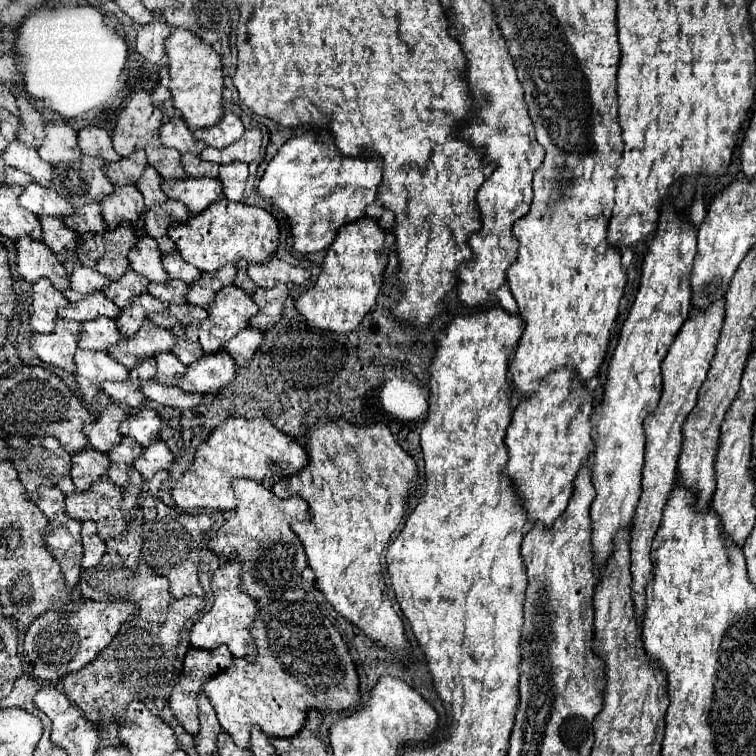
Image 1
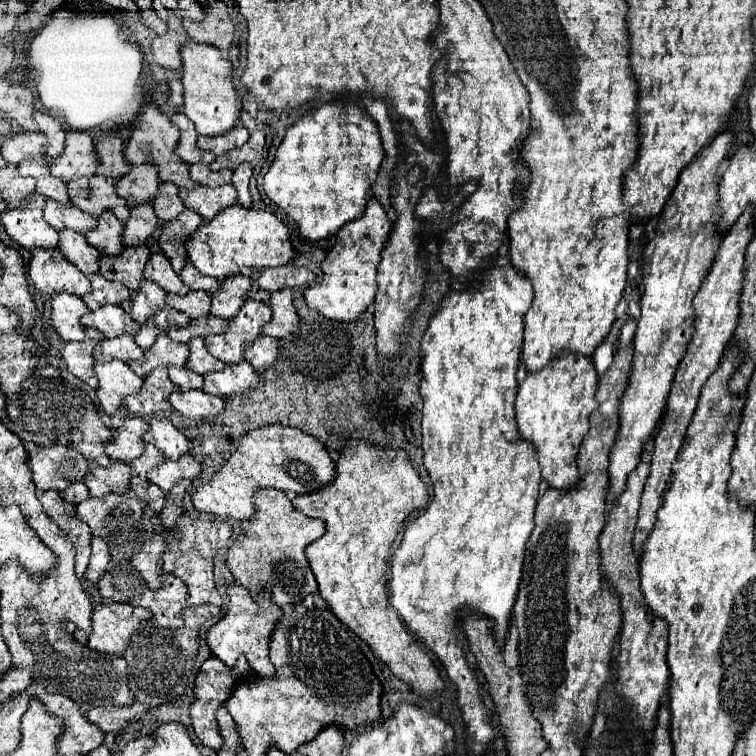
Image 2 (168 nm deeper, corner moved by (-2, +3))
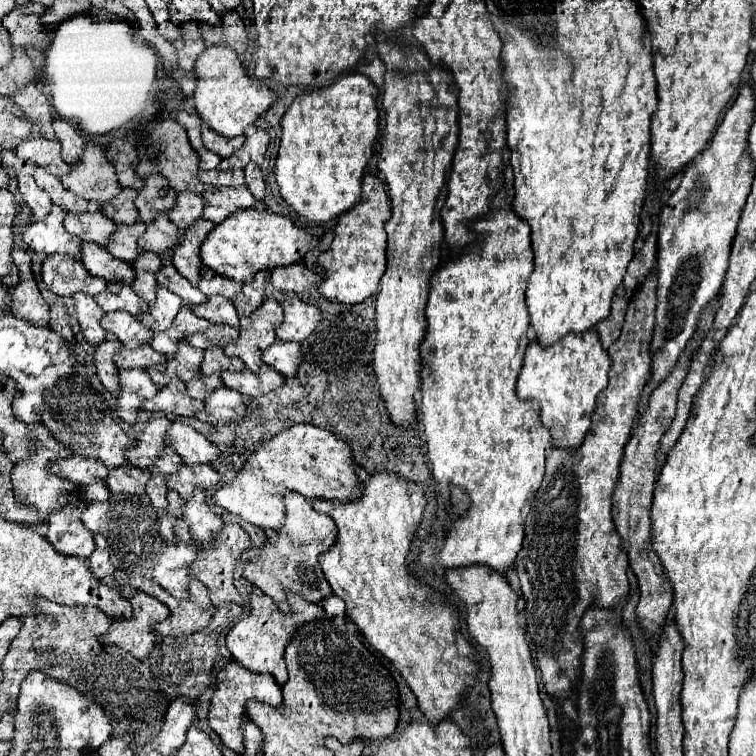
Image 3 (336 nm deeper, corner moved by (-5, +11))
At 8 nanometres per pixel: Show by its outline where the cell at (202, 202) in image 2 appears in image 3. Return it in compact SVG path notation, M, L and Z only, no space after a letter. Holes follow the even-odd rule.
M246 185L218 187L216 191L204 191L202 199L204 199L204 217L210 219L212 223L222 223L222 219L232 215L234 211L256 205Z

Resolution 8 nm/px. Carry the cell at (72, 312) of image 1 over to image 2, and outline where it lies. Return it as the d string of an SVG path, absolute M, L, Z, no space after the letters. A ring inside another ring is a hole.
M105 305L97 311L91 311L81 321L85 327L99 329L105 337L119 337L119 335L135 335L139 325L125 313L119 305Z

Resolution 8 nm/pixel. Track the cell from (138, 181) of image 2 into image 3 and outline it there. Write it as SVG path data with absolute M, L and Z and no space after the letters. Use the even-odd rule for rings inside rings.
M154 173L144 179L144 187L138 191L134 203L140 211L140 219L148 223L158 213L170 211L174 207L174 199L176 199L176 191L168 185L166 177Z

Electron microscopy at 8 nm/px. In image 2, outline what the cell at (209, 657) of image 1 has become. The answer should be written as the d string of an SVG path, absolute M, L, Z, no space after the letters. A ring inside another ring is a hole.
M209 657L209 659L203 663L203 667L201 667L201 671L199 671L197 679L195 679L195 687L197 687L197 689L195 689L195 701L193 701L193 705L191 705L191 725L193 725L193 729L195 729L197 739L199 739L203 745L207 745L207 747L211 747L211 749L215 749L215 751L219 751L219 749L223 747L223 737L221 737L219 725L217 725L217 721L215 721L215 709L219 709L219 707L225 703L227 695L231 695L233 687L235 687L239 681L251 679L251 677L255 677L255 673L247 667L247 661L243 661L243 659L239 659L239 663L237 663L233 669L229 669L229 667L227 667L223 661L219 661L217 657Z

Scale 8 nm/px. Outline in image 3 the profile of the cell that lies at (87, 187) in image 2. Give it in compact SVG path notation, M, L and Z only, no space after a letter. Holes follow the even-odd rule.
M122 187L120 193L116 197L112 197L110 201L106 201L102 205L102 211L106 213L106 217L110 217L114 223L124 223L124 225L132 225L138 219L138 209L134 207L134 197L136 197L136 189L126 189Z

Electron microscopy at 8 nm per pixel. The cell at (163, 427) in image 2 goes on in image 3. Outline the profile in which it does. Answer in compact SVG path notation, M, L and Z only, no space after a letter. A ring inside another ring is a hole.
M172 421L168 427L166 445L172 447L188 465L210 463L214 457L218 457L218 449L204 435L180 421Z

